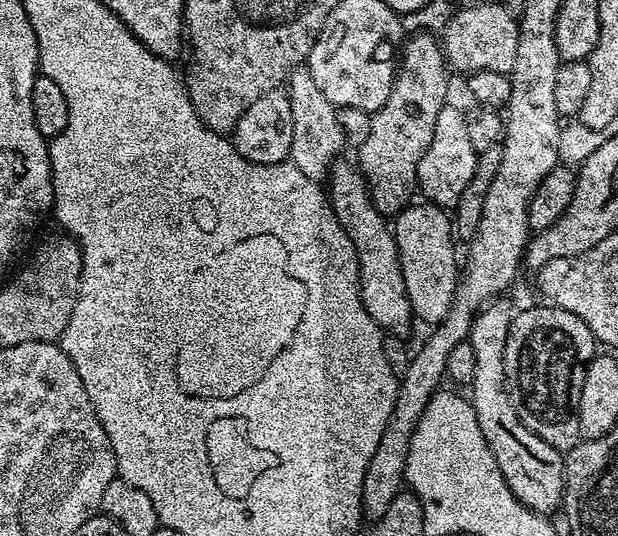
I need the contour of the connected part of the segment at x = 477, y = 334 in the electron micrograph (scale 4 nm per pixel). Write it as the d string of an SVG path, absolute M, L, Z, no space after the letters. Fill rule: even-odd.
M493 300L490 301L484 308L479 309L473 319L473 326L470 328L467 341L469 342L471 348L474 349L475 354L474 378L471 385L471 391L473 391L473 396L471 395L471 403L474 408L475 416L478 420L479 428L481 429L481 434L485 438L485 442L489 446L489 450L495 456L495 464L499 464L499 472L503 476L503 480L507 484L507 488L512 494L514 494L515 497L517 497L517 501L520 502L521 505L525 506L529 510L532 510L535 514L545 516L548 515L548 510L553 510L560 504L561 494L564 495L566 493L565 460L562 451L551 448L551 444L547 444L547 440L543 440L539 437L539 435L537 435L537 433L534 432L534 430L527 428L522 411L519 409L518 403L515 401L514 391L511 389L507 379L505 379L505 345L507 344L507 336L509 335L509 325L513 323L514 311L512 309L509 310L508 304L503 301L505 300Z

